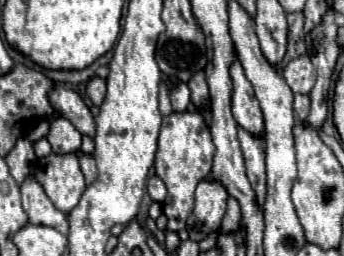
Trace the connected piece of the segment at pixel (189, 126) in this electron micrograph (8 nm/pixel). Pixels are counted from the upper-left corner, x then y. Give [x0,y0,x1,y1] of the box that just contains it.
[155,109,215,231]

